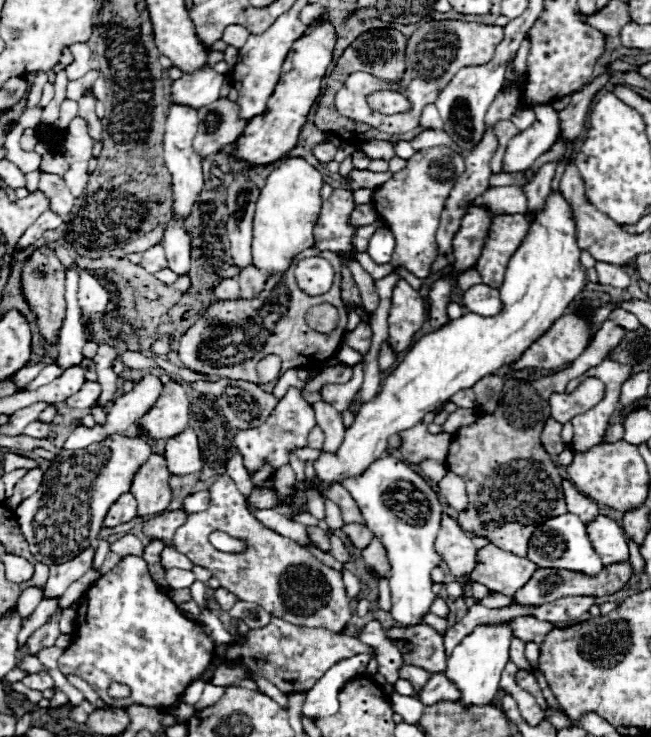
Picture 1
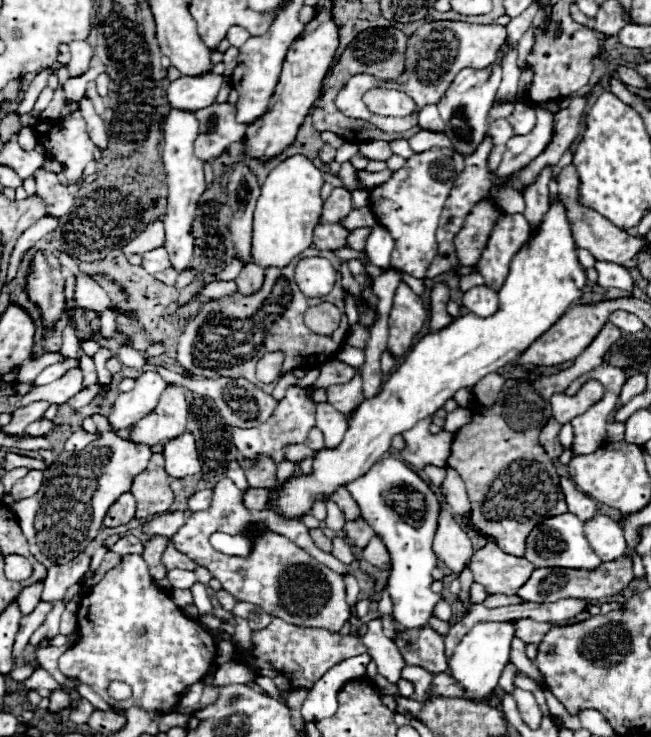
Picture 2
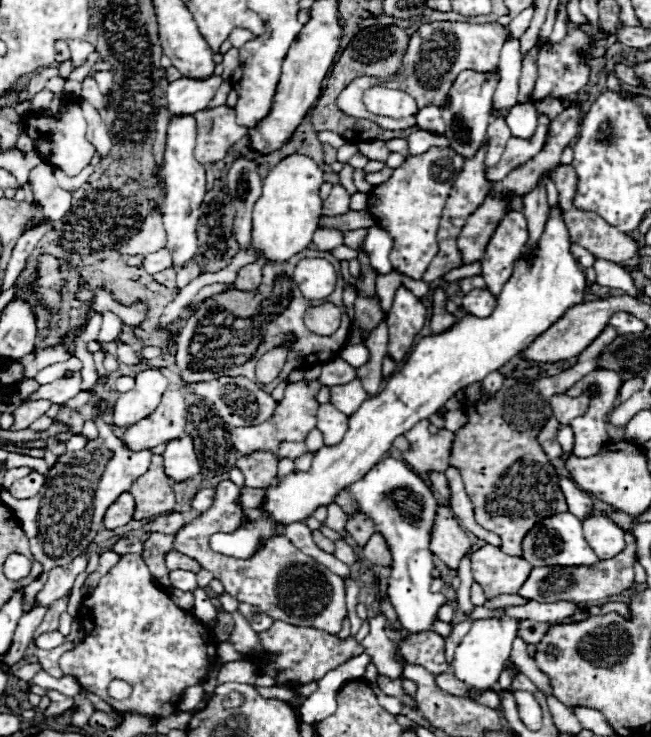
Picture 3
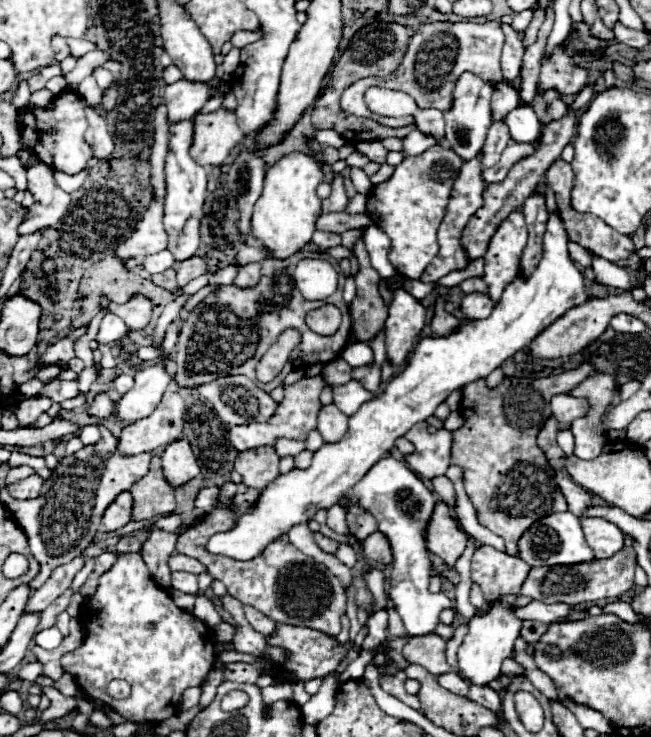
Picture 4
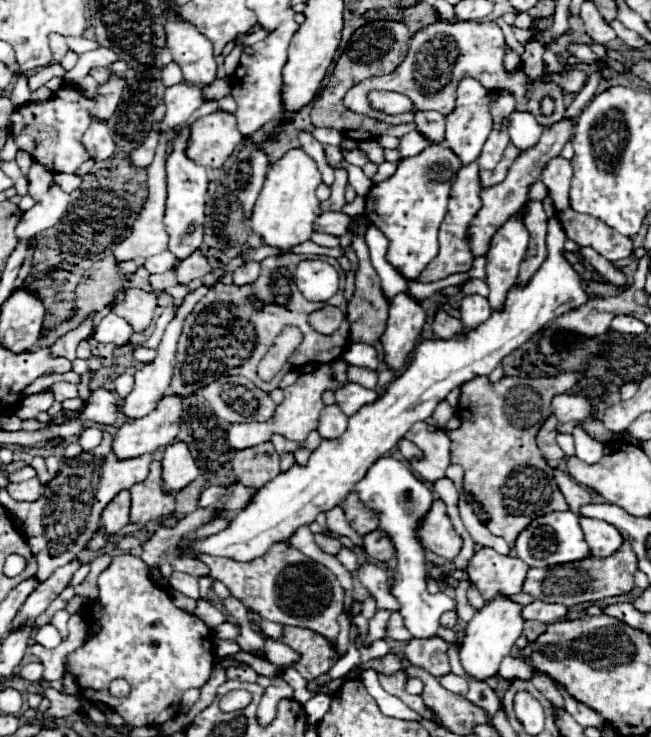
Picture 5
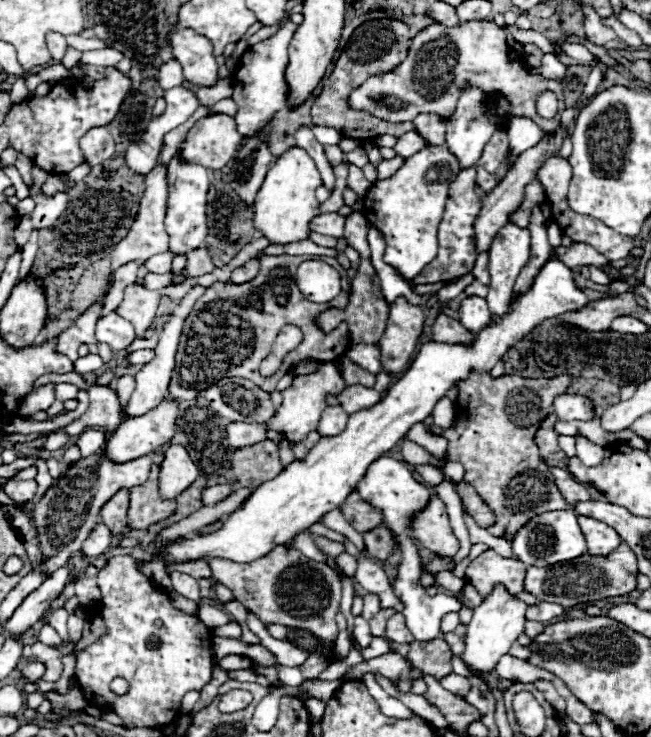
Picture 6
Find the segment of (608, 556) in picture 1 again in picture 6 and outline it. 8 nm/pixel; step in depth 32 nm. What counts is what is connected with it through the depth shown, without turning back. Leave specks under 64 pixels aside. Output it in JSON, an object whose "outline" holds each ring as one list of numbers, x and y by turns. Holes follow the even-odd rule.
{"outline":[[578,516,578,518,580,518,580,530,584,530,584,540,588,542,590,554,608,556,622,542,620,536,608,524,588,516]]}

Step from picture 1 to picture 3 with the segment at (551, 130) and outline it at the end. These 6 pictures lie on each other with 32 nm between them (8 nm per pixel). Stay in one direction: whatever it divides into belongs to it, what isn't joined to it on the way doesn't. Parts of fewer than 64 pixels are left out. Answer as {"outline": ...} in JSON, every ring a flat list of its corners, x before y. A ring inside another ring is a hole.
{"outline":[[538,116,538,128,536,134,530,140,518,140,518,138,510,138,508,146,502,154,502,160,498,166,486,170,486,178,490,182,500,182,506,174,510,174,518,164,526,162,528,158,532,158,534,154,538,154,544,146,546,140,546,130,548,130,550,120,544,116]]}

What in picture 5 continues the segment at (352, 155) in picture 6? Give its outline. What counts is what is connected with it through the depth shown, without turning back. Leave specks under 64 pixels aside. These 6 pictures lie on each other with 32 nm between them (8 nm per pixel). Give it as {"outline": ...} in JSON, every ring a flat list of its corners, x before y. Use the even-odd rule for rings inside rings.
{"outline":[[356,148,356,150,352,150,352,152,348,152,346,156,344,156,344,160,348,162,348,164,354,164,354,166,364,166,366,162,368,162,368,156,360,150,360,148]]}

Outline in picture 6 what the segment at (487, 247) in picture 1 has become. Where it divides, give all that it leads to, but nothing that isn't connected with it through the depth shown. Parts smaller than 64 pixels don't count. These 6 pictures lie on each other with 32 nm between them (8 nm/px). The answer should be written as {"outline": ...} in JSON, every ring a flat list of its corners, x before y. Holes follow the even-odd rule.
{"outline":[[506,224,504,228,500,228,496,238,492,240,488,254,490,254,490,262,488,262,490,286,488,286,488,296,486,296,488,310,492,316,506,316,510,310,514,282,516,282,520,270,524,268,524,264,528,264,528,260,530,260,530,230,518,228,514,224]]}

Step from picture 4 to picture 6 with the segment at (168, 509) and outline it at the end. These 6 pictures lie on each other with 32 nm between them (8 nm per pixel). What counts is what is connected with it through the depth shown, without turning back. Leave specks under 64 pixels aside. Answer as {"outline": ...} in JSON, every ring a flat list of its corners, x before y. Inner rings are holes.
{"outline":[[154,464,148,482,130,490,130,508,128,508,128,526,146,530,150,524,168,520,174,514,176,502,162,500,158,494,158,472,160,466]]}

